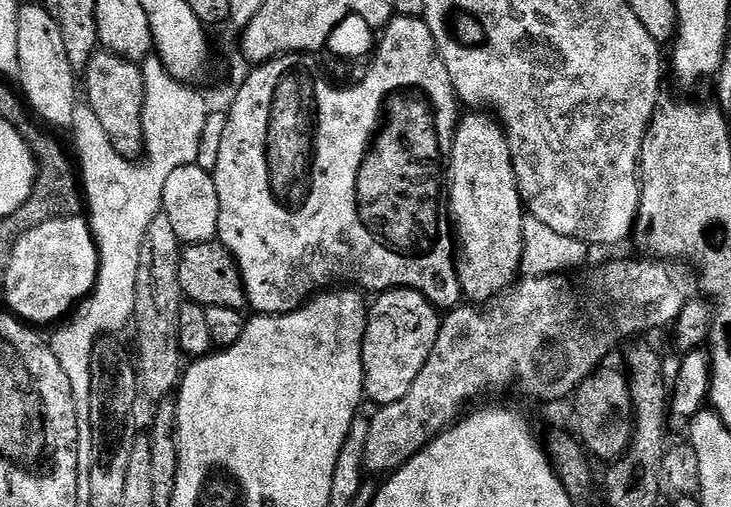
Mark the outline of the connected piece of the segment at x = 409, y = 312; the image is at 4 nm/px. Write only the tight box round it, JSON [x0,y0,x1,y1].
[364,288,442,406]

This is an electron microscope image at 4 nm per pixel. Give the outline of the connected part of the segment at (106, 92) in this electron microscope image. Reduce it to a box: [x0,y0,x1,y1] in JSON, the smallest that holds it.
[86,50,146,158]

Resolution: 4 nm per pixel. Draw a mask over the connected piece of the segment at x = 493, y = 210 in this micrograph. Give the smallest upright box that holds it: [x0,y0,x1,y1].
[450,110,526,302]

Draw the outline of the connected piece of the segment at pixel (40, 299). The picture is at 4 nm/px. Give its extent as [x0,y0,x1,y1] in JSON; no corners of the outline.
[7,215,100,326]

